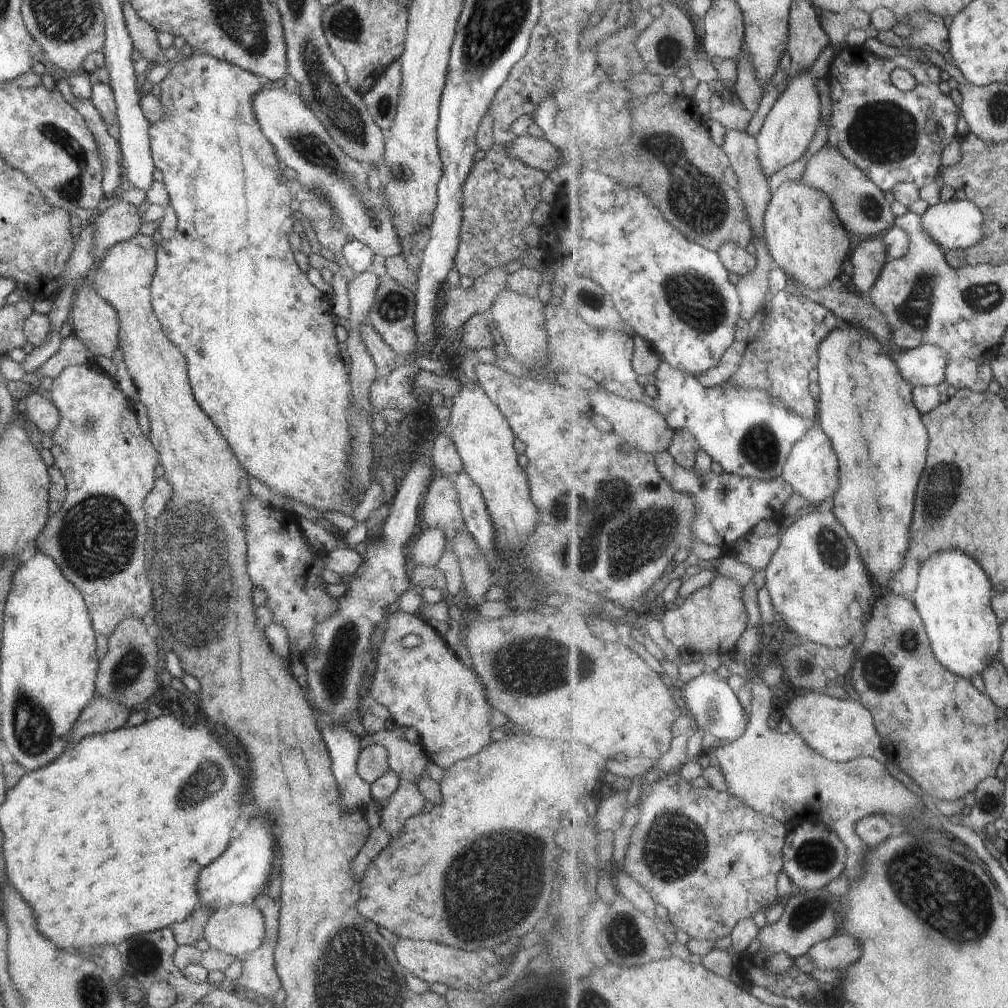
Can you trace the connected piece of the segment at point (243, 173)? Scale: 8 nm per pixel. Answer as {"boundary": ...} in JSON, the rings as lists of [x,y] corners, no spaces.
{"boundary":[[[192,52],[189,56],[184,56],[183,59],[176,63],[176,65],[169,70],[169,73],[166,75],[166,78],[162,80],[159,84],[161,88],[160,95],[158,98],[160,102],[164,105],[165,111],[167,115],[157,123],[150,125],[149,128],[149,135],[150,135],[150,144],[151,144],[151,157],[153,158],[153,163],[155,164],[155,168],[158,168],[160,172],[163,174],[163,183],[165,184],[165,188],[168,191],[169,196],[169,204],[175,210],[177,216],[177,231],[175,235],[168,239],[167,241],[161,241],[157,245],[157,265],[154,276],[151,280],[151,303],[160,321],[162,332],[164,336],[170,340],[172,344],[182,353],[182,356],[186,359],[187,364],[187,373],[189,378],[189,383],[192,389],[192,394],[196,399],[196,402],[200,404],[200,408],[210,416],[210,420],[214,422],[214,426],[222,432],[222,436],[226,438],[226,442],[232,448],[232,452],[234,452],[234,456],[238,459],[238,462],[241,466],[248,472],[248,475],[254,476],[260,482],[264,483],[268,488],[278,495],[288,496],[288,498],[292,498],[292,500],[298,500],[298,502],[302,502],[302,504],[306,504],[309,506],[309,510],[313,510],[317,516],[320,516],[321,513],[326,512],[327,510],[335,510],[345,513],[350,513],[356,506],[355,501],[357,500],[357,490],[351,481],[351,450],[352,450],[352,441],[353,441],[353,432],[351,431],[351,424],[349,423],[349,417],[351,414],[351,407],[353,406],[353,390],[351,389],[350,384],[350,367],[348,367],[340,356],[340,351],[338,348],[338,341],[335,337],[334,327],[335,324],[332,323],[333,313],[332,309],[334,306],[333,298],[320,291],[317,287],[314,287],[310,280],[307,277],[307,274],[302,272],[296,261],[294,261],[294,253],[291,247],[289,247],[288,236],[290,235],[292,230],[292,226],[294,226],[294,216],[293,210],[290,207],[292,204],[292,194],[288,189],[289,184],[287,179],[290,177],[282,165],[282,162],[277,157],[275,148],[272,146],[272,143],[264,136],[264,133],[261,131],[260,125],[255,117],[255,112],[253,109],[253,99],[255,95],[257,95],[264,87],[260,84],[260,80],[258,79],[258,75],[254,74],[253,72],[247,71],[242,67],[239,67],[235,64],[230,64],[228,61],[220,60],[214,58],[212,55],[204,52]]]}

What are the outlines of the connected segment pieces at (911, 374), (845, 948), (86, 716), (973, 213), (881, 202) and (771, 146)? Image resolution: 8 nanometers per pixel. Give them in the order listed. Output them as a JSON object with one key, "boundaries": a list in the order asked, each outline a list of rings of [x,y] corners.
{"boundaries":[[[[922,345],[917,349],[906,350],[899,358],[902,374],[916,386],[939,387],[943,382],[948,382],[951,356],[945,348]]],[[[840,934],[816,942],[808,955],[814,967],[820,970],[847,970],[862,958],[862,948],[856,946],[858,940],[850,934]]],[[[94,698],[80,713],[69,732],[69,743],[78,742],[84,737],[107,733],[121,729],[132,710],[123,707],[118,702],[108,699]]],[[[969,198],[967,200],[955,200],[940,202],[931,205],[923,214],[925,231],[939,244],[946,252],[956,248],[972,248],[985,238],[986,217],[983,210]]],[[[826,144],[806,164],[802,182],[820,189],[831,199],[850,234],[860,236],[880,236],[897,225],[897,216],[892,203],[886,198],[882,188],[850,160],[838,147]]],[[[809,70],[796,75],[787,84],[786,90],[777,100],[772,112],[768,114],[764,126],[757,136],[761,146],[761,163],[764,165],[769,177],[776,174],[778,170],[782,170],[784,166],[802,160],[806,156],[806,150],[810,148],[810,144],[814,142],[814,138],[816,138],[816,134],[820,130],[820,124],[822,124],[822,98],[820,98],[820,92],[816,89],[817,80],[820,80],[820,78]]]]}

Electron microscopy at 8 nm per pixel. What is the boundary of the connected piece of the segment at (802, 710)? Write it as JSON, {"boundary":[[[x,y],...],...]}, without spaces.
{"boundary":[[[797,691],[784,714],[792,722],[794,732],[802,732],[808,744],[826,758],[847,763],[858,757],[874,757],[884,764],[888,762],[890,755],[885,748],[884,737],[877,728],[877,720],[863,702],[837,699],[816,691]]]}

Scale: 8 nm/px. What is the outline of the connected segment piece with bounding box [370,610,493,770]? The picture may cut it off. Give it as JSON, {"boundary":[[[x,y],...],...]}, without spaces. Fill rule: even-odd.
{"boundary":[[[401,610],[396,612],[394,618],[391,618],[384,628],[380,654],[376,656],[375,662],[370,686],[371,701],[386,706],[391,718],[399,727],[416,728],[420,744],[430,756],[431,762],[443,770],[449,769],[455,762],[471,757],[491,743],[492,706],[487,700],[485,687],[474,670],[464,665],[447,646],[444,638],[437,633],[434,624],[424,623],[416,614],[411,615]],[[407,634],[416,634],[422,640],[420,646],[411,649],[402,646],[402,638]]]}

